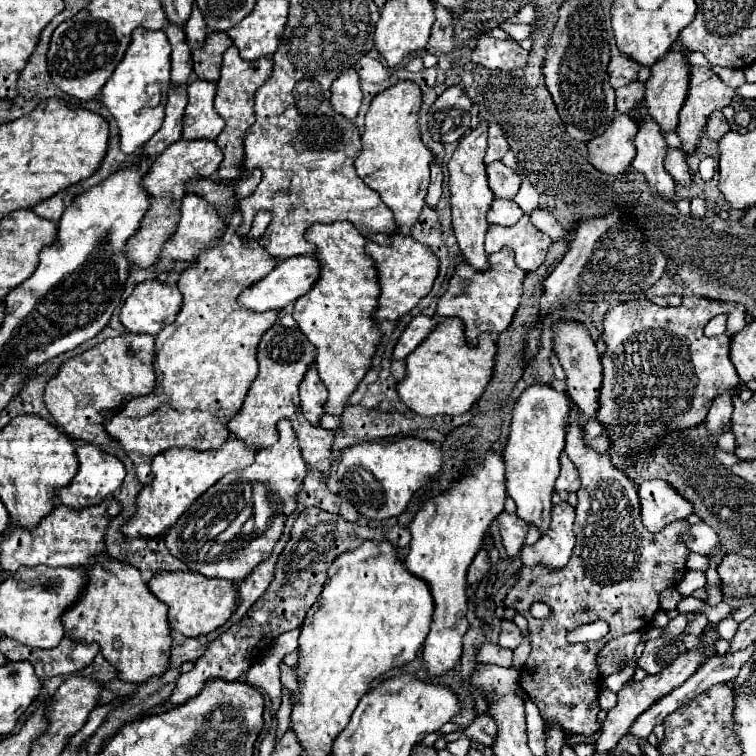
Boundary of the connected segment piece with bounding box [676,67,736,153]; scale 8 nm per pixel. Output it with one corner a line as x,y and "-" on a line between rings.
690,67
690,81
688,81
688,93
686,93
686,101
680,109
680,121
678,121
678,137
682,139
684,151
692,153
698,145
698,135
704,129
704,123
708,119
708,115
716,109
722,109
726,105
732,103
732,97
736,95
736,91
732,87
728,87
710,67

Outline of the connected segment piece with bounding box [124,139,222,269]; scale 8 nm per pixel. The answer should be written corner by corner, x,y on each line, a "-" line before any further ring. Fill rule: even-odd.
180,139
152,161
146,175
142,177
142,187
146,189
150,199
150,209
144,213
140,221
140,229
124,243
124,255
130,267
146,269
156,263
162,243
172,235
178,223
178,209
180,209
180,199
184,197
186,181
196,177
210,177
218,169
220,161
222,161
222,153
216,141
206,141
206,139
198,139
198,141

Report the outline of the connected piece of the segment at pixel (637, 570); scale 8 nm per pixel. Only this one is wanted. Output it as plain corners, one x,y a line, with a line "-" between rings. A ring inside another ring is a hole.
574,407
570,413
570,425
568,425
568,437
566,437
566,455
576,465
580,475
580,489
578,505
576,505
576,521
574,521
574,533
576,533
576,547
572,551
572,557
564,569
548,569
546,565
532,565
522,567
520,579
510,589
510,593
504,599
506,607
514,607
520,615
528,619
528,631
530,631
530,643
532,653
526,661
526,665
520,669
520,687
526,691
526,695
538,705
544,721
558,723
564,733
582,733
592,735
600,729
600,723
596,719
600,707
598,707
598,669
596,669
596,655
616,635
626,635
632,631
640,631
650,627
656,611
660,609
660,593
666,589
676,587
682,579
686,569
686,559
690,555
690,549
682,541
682,535
688,533
690,523
688,521
674,521
672,525
666,525
660,533
648,533
644,529
642,517
640,517
640,497
636,493
636,487
620,469
616,469
608,455
592,451
582,437
580,417
578,409
-
534,601
542,601
552,609
552,617
548,619
534,619
530,615
530,605
-
596,619
606,619
610,625
610,631
600,641
590,643
568,643
566,635
576,629
582,623
590,623

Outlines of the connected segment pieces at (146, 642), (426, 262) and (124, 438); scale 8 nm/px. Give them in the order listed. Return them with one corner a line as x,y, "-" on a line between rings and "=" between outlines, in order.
100,553
98,561
82,567
82,571
88,581
80,601
62,615
66,637
82,643
96,641
102,655
120,671
124,681
144,683
154,675
162,675
168,669
172,645
168,607
148,589
140,569
=
396,233
388,239
390,239
390,245
378,245
374,241
366,243
366,255
374,261
378,269
378,285
380,285
378,307
372,313
374,321
396,321
398,317
408,313
412,307
418,305
418,301
424,295
428,295
438,275
438,257
430,249
426,249
422,243
402,233
=
234,215
228,221
224,241
212,247
206,247
200,251
200,255
190,263
190,267
184,269
178,289
184,295
184,303
180,313
176,315
176,321
166,325
156,335
156,353
154,353
154,371
158,377
158,385
152,393
144,397
134,397
124,403
124,407
116,409
112,417
104,421
104,429
110,437
114,437
120,447
126,451
130,461
134,463
134,471
140,483
152,481
150,461
156,453
172,449
172,447
190,447
196,451
208,451
218,449
228,439
226,423
236,415
250,383
254,381
258,373
256,363
256,347
262,337
262,333
274,325
278,319
278,311
266,311
266,313
254,313
250,309
242,309
236,303
236,297
242,289
252,285
254,281
262,279
276,267
276,259
272,259
262,247
258,245
242,245
240,237
236,235
236,229
240,225
240,215

